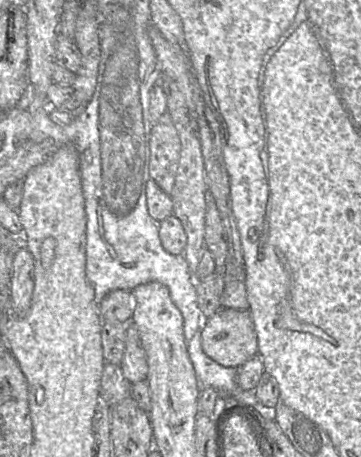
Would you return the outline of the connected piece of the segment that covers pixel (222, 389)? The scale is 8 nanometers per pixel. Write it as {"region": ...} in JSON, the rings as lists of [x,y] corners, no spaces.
{"region":[[[196,332],[187,344],[199,391],[213,388],[220,394],[215,403],[214,420],[220,414],[224,402],[238,402],[250,406],[257,414],[266,417],[266,407],[258,400],[255,391],[242,390],[237,384],[237,368],[221,366],[203,352],[201,332]]]}

